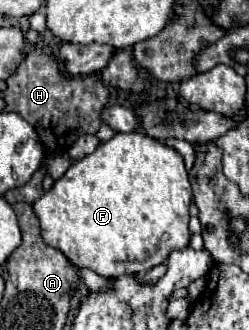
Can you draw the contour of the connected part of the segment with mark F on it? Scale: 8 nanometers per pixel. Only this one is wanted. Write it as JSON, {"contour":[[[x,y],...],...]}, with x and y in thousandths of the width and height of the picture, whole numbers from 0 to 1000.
{"contour":[[[466,403],[378,464],[297,488],[257,536],[145,603],[129,627],[161,664],[169,724],[185,742],[241,755],[313,809],[369,815],[426,845],[474,845],[490,833],[586,827],[659,797],[675,767],[739,755],[739,742],[763,736],[763,597],[771,573],[755,555],[755,518],[739,482],[699,452],[578,403]]]}

